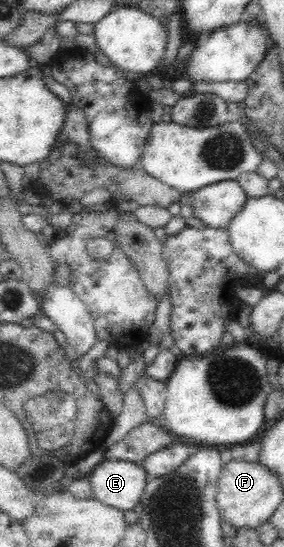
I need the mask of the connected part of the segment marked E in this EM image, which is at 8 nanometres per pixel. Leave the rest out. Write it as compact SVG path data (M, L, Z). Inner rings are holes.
M104 460L93 468L93 472L87 475L87 479L89 479L91 491L93 491L93 499L97 499L107 506L127 511L133 509L139 502L148 477L142 464L125 460Z

